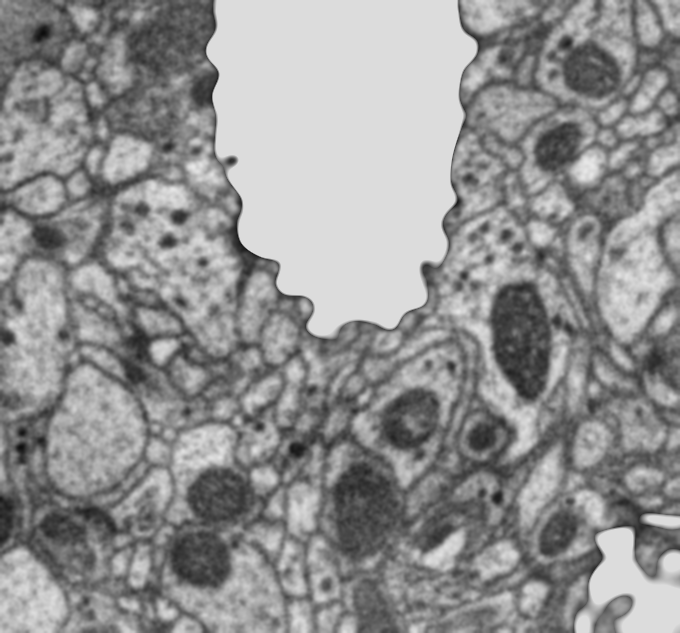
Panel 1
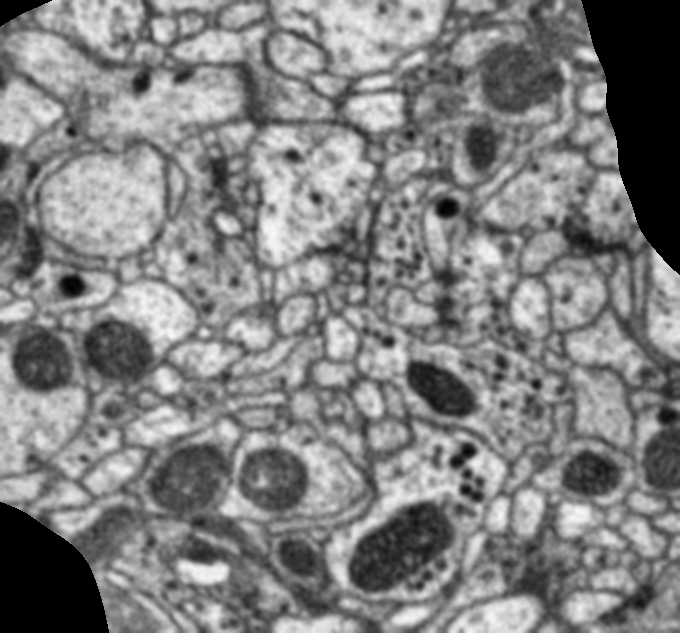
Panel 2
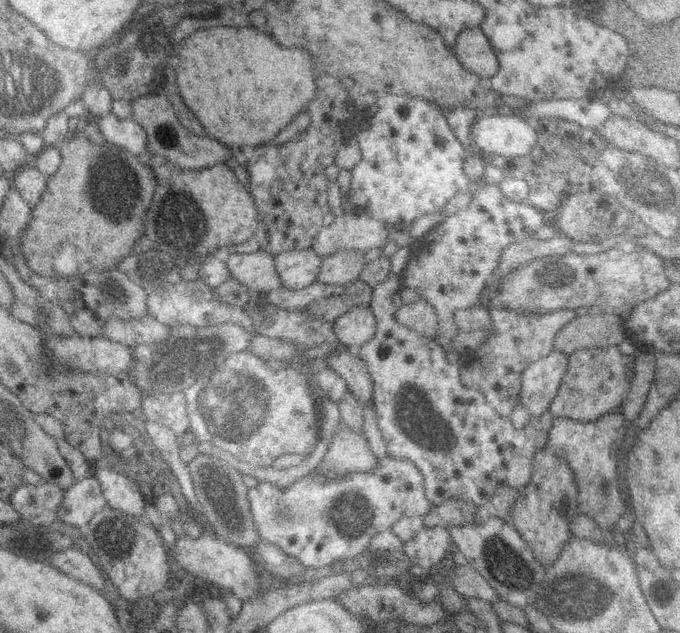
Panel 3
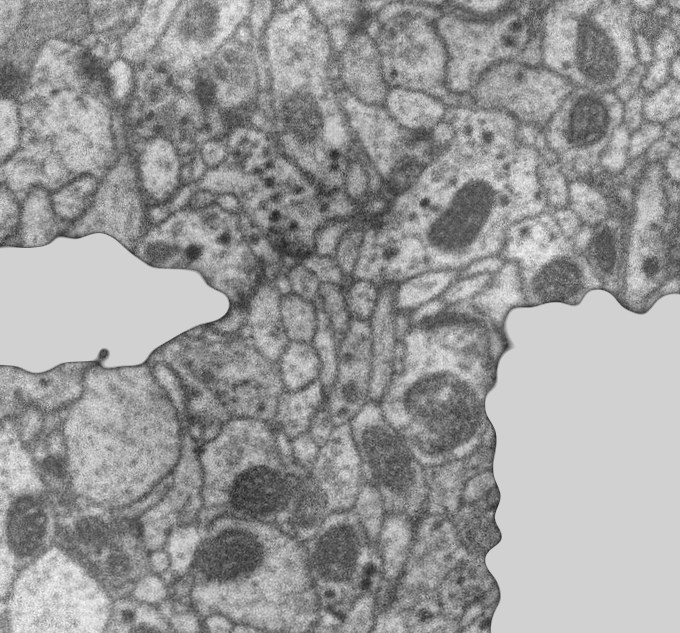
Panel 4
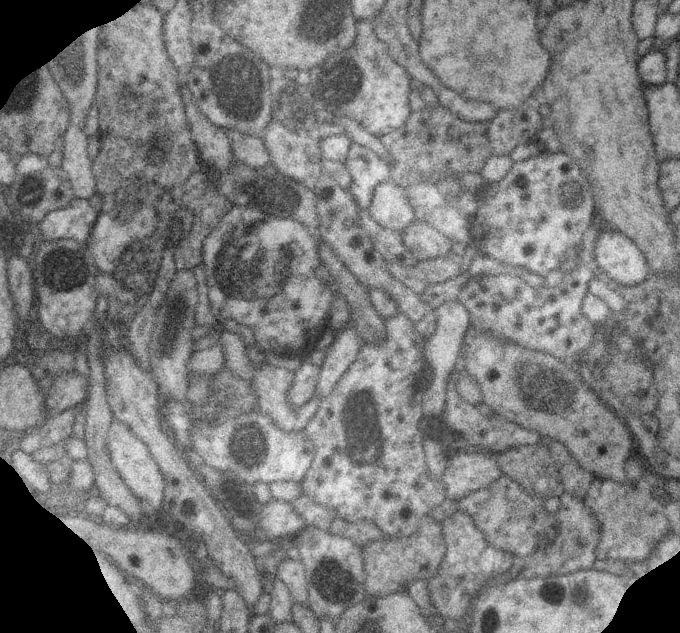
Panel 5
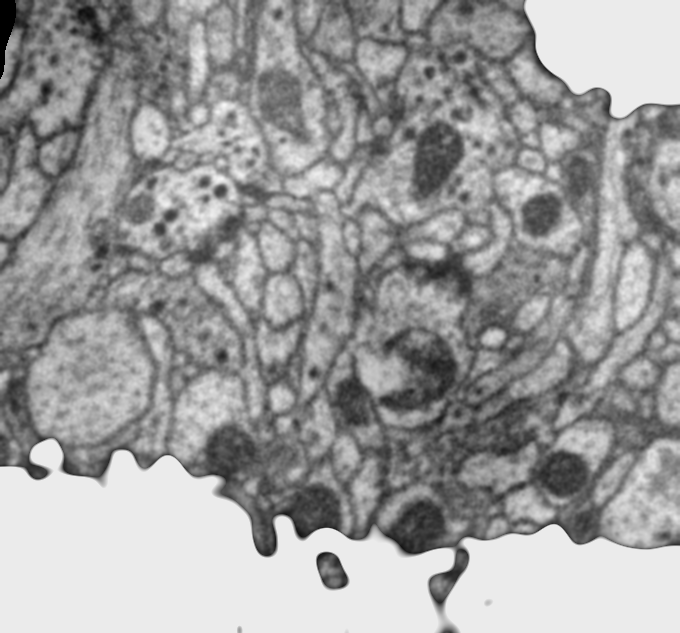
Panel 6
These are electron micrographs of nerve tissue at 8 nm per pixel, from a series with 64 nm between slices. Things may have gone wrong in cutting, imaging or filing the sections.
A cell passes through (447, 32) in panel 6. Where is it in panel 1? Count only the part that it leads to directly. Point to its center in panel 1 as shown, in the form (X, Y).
(512, 112)

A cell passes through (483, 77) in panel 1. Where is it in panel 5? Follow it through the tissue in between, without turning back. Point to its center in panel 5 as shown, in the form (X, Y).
(469, 561)

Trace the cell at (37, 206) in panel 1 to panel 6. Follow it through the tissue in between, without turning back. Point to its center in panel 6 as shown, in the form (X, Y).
(54, 156)

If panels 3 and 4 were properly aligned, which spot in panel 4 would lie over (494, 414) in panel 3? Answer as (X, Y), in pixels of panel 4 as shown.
(447, 155)

